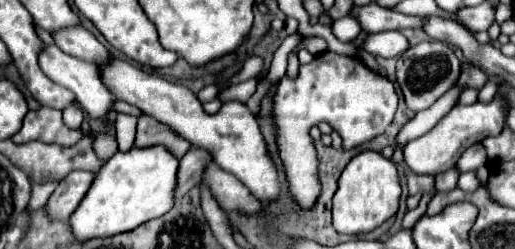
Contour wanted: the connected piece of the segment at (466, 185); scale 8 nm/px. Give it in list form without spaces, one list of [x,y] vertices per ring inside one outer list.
[[[463,172],[463,174],[459,176],[457,186],[459,186],[463,192],[475,192],[477,186],[479,186],[479,182],[477,182],[477,178],[475,178],[475,172]]]

